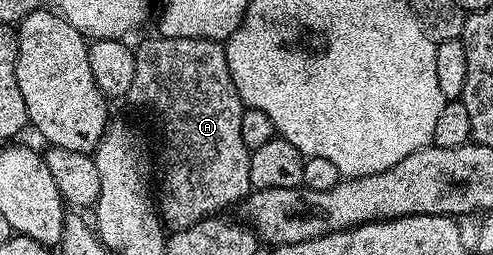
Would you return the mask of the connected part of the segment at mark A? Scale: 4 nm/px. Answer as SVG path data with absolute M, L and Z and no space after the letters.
M157 38L150 40L147 44L137 45L134 53L136 62L136 74L130 87L130 96L138 99L146 108L151 108L158 115L158 120L162 123L162 132L166 135L166 173L162 176L162 200L160 196L160 219L167 229L177 230L187 228L196 222L207 219L211 214L221 213L221 208L226 208L229 204L237 205L250 195L250 154L252 149L244 146L244 137L240 134L240 118L244 111L244 105L240 94L232 80L232 74L226 61L225 47L217 40L197 40L196 38Z

